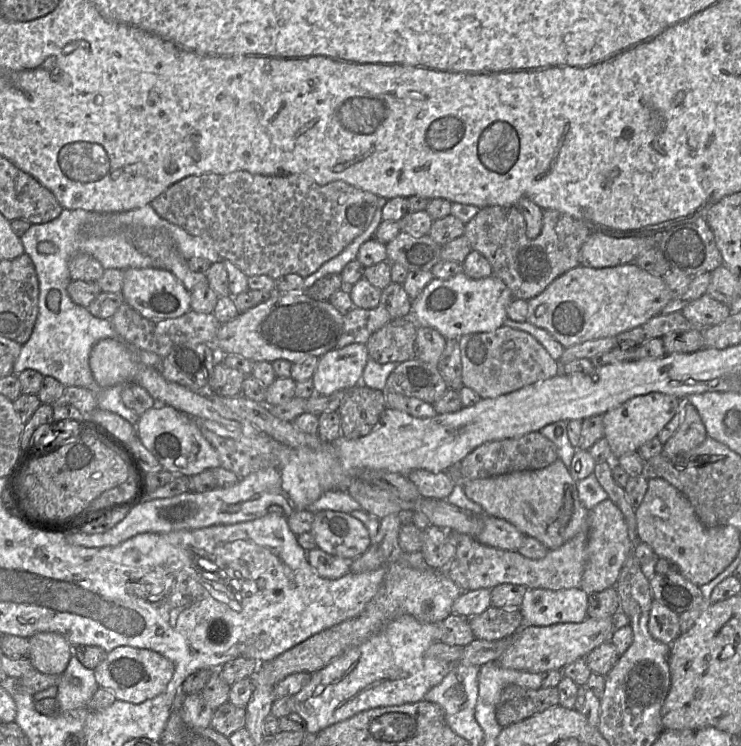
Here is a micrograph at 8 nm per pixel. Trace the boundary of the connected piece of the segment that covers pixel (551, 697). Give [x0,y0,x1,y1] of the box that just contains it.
[495,684,559,728]

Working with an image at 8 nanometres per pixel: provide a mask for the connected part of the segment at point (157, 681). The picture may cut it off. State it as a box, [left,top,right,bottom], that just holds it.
[93,646,174,704]

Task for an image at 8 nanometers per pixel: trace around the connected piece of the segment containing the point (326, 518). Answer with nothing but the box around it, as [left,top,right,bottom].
[310,512,371,559]

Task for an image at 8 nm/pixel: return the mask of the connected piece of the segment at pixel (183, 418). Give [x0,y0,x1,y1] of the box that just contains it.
[135,404,221,477]

